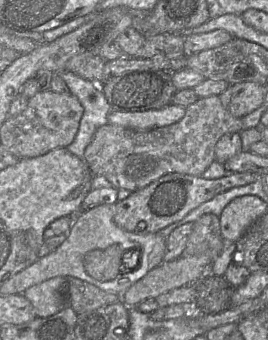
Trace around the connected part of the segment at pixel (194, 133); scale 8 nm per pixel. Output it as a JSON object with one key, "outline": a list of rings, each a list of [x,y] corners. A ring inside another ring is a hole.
{"outline":[[[217,95],[198,98],[185,110],[185,115],[180,121],[149,131],[137,131],[110,123],[102,125],[96,130],[85,149],[85,163],[93,175],[104,176],[116,189],[127,189],[130,192],[142,189],[163,175],[170,173],[202,176],[215,160],[215,147],[218,140],[227,133],[240,133],[242,119],[232,116],[222,105]]]}

